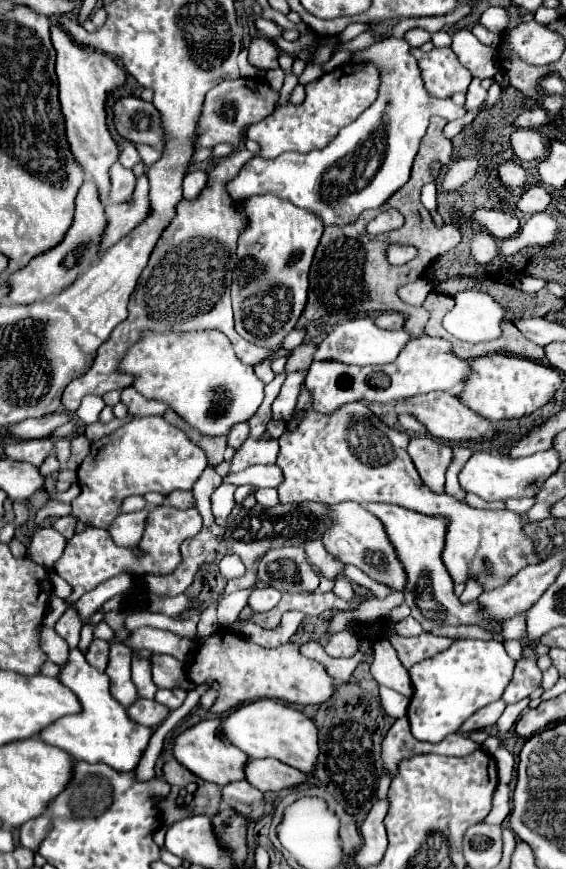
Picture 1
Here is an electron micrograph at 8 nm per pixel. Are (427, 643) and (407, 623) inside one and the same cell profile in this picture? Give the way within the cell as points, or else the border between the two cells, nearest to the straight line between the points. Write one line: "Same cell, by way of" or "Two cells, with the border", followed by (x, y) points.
Two cells, with the border (396, 633), (401, 634), (402, 636), (414, 637), (422, 634), (422, 632), (425, 631)

